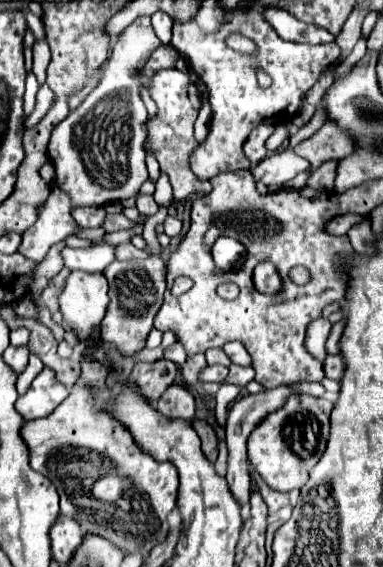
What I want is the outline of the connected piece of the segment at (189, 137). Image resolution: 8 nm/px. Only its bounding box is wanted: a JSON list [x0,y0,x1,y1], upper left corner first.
[148,68,212,200]

